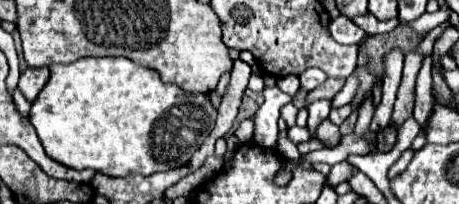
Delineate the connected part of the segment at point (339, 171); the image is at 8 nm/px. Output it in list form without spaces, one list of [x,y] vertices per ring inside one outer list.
[[[342,161],[342,163],[336,163],[336,165],[332,167],[332,171],[330,171],[328,179],[330,179],[330,185],[332,185],[332,187],[336,187],[338,183],[346,181],[350,175],[352,175],[352,165],[350,165],[348,161]]]

